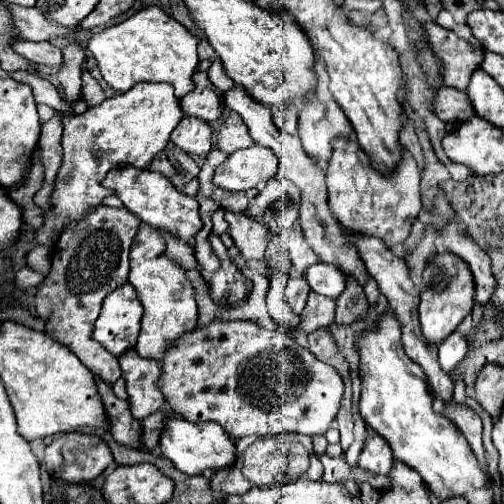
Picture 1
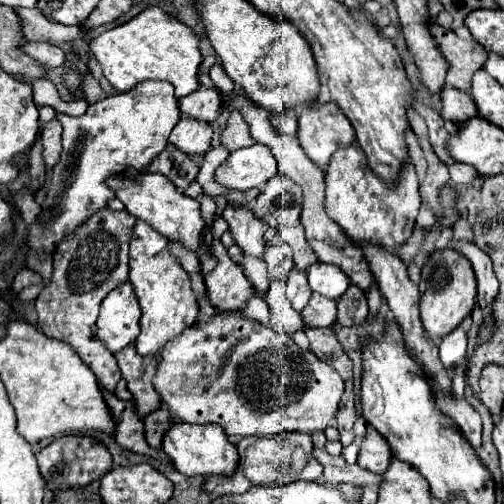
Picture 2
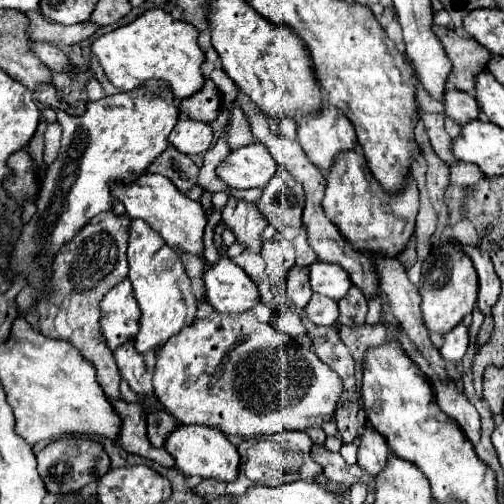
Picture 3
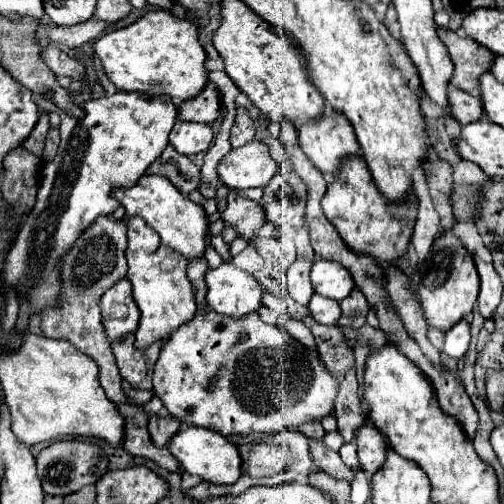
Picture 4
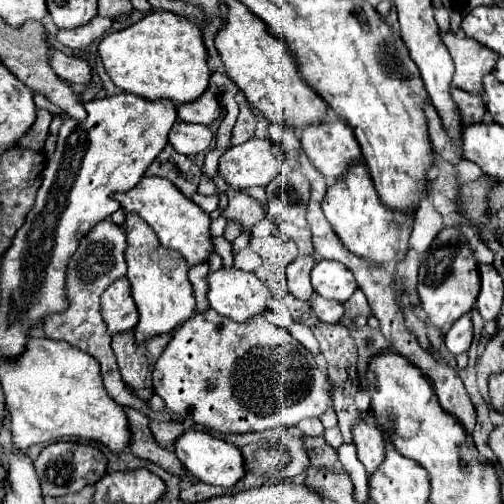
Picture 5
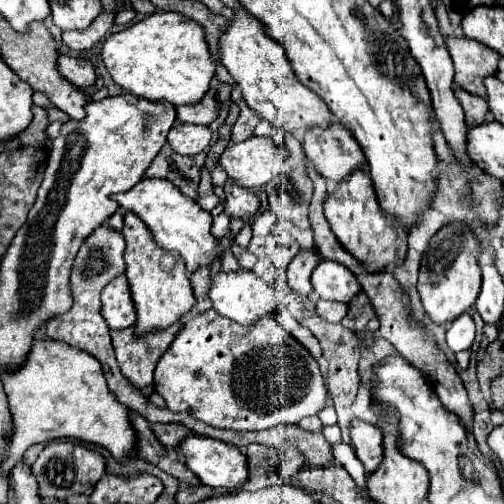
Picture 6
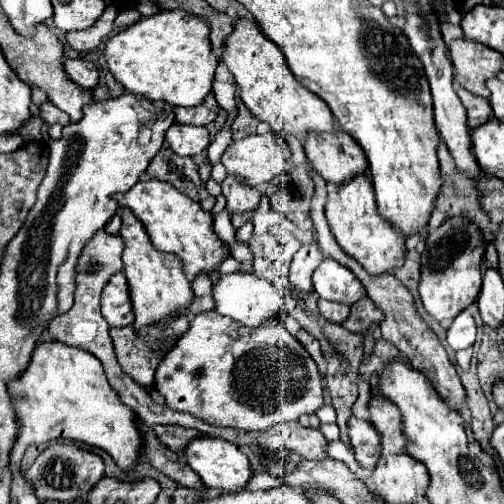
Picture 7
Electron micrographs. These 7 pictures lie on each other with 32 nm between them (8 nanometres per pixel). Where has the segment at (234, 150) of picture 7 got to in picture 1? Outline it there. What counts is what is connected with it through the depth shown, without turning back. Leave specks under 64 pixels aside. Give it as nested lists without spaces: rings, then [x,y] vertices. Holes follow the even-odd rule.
[[[254,144],[252,148],[236,150],[228,156],[214,174],[214,184],[226,190],[250,190],[260,180],[278,172],[278,160],[266,146]]]

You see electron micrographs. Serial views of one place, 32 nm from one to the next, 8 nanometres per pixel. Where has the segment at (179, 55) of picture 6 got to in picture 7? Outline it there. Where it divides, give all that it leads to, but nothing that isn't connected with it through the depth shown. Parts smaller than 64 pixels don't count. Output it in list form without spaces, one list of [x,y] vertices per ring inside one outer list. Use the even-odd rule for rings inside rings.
[[[160,10],[150,18],[142,18],[130,28],[118,32],[106,42],[106,62],[114,78],[134,94],[140,94],[148,100],[162,100],[170,106],[198,106],[204,102],[212,90],[214,70],[218,66],[218,56],[212,52],[210,44],[210,26],[200,16],[194,16],[186,10]]]

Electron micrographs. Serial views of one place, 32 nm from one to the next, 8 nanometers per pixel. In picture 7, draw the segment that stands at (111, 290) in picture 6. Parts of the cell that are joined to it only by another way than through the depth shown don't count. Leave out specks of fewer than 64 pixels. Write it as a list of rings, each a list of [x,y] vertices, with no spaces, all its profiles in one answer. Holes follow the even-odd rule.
[[[122,272],[114,274],[102,290],[102,316],[114,328],[128,326],[134,320],[126,276]]]

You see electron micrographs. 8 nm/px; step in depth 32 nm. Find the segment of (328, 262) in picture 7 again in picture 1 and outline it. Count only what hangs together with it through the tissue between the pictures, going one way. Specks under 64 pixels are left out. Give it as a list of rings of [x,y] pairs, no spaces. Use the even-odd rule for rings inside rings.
[[[318,262],[304,272],[310,288],[322,296],[338,298],[346,288],[346,276],[334,264]]]

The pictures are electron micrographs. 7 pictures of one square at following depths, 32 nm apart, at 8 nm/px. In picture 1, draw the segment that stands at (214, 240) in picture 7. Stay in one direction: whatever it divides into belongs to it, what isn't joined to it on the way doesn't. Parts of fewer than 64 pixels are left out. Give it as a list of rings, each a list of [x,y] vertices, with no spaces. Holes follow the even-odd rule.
[[[124,166],[120,170],[112,170],[106,176],[104,186],[112,188],[114,194],[124,202],[124,206],[134,216],[138,216],[142,222],[146,222],[152,228],[158,228],[162,232],[174,234],[176,238],[194,246],[194,238],[196,238],[198,230],[202,228],[202,220],[200,220],[200,212],[198,212],[198,200],[192,196],[186,196],[184,192],[178,192],[166,176],[160,176],[158,172],[136,170],[132,166]]]

